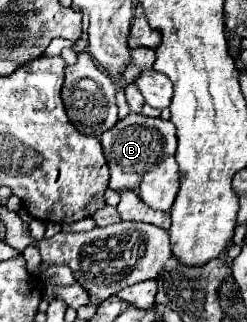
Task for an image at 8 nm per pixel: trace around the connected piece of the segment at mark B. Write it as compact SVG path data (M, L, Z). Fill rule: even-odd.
M130 114L120 120L114 128L106 130L102 136L102 148L110 166L110 188L120 190L136 190L140 178L146 170L154 168L158 160L176 152L176 128L172 122L164 122L160 118L144 118L140 114Z

